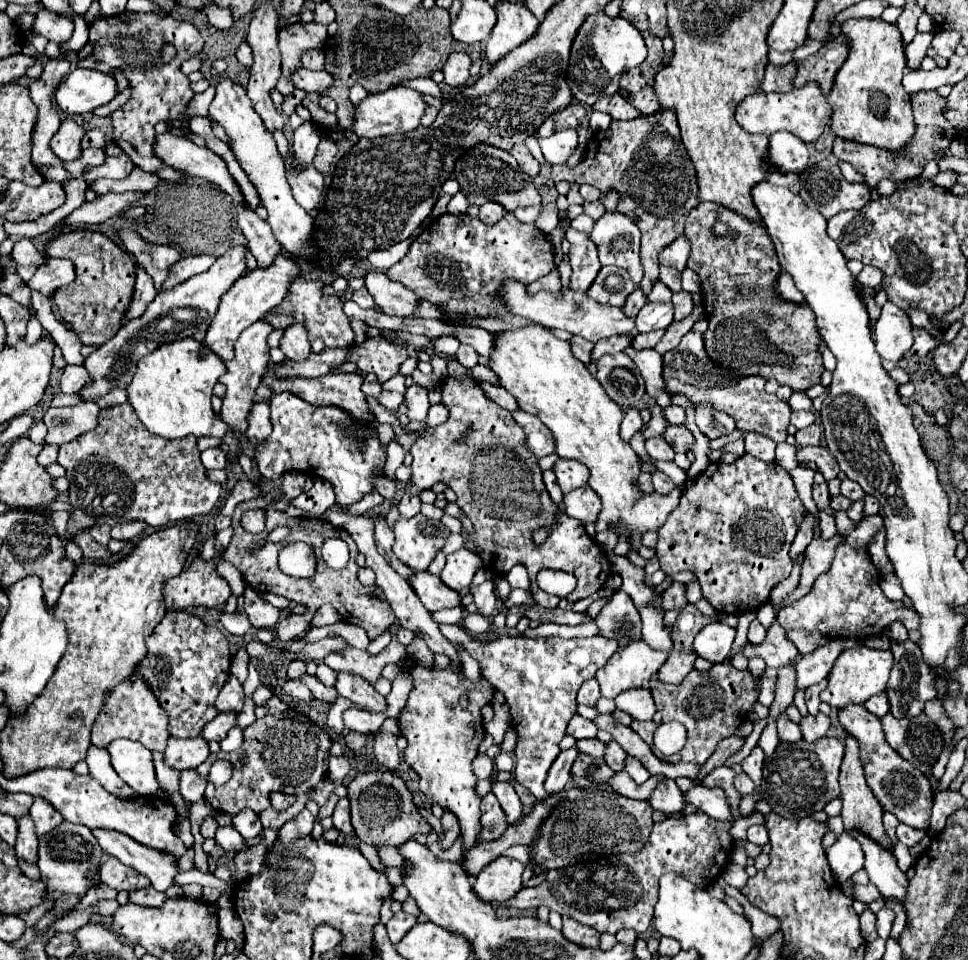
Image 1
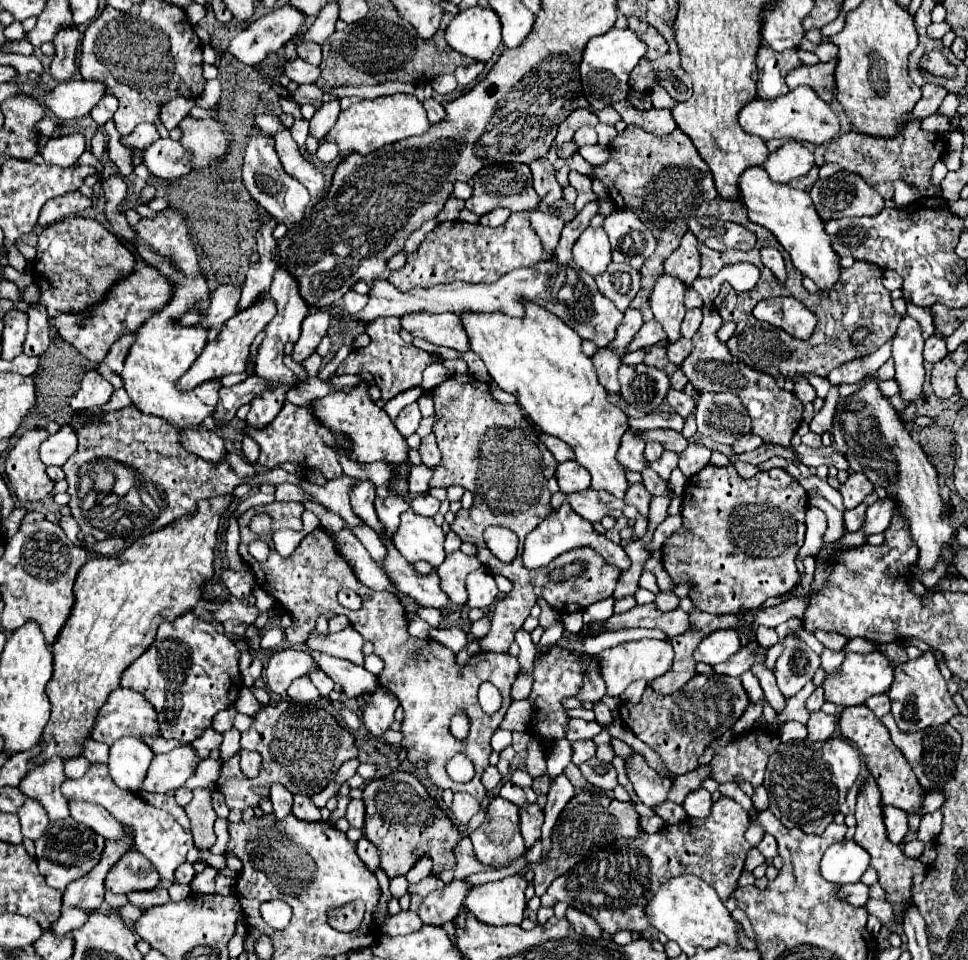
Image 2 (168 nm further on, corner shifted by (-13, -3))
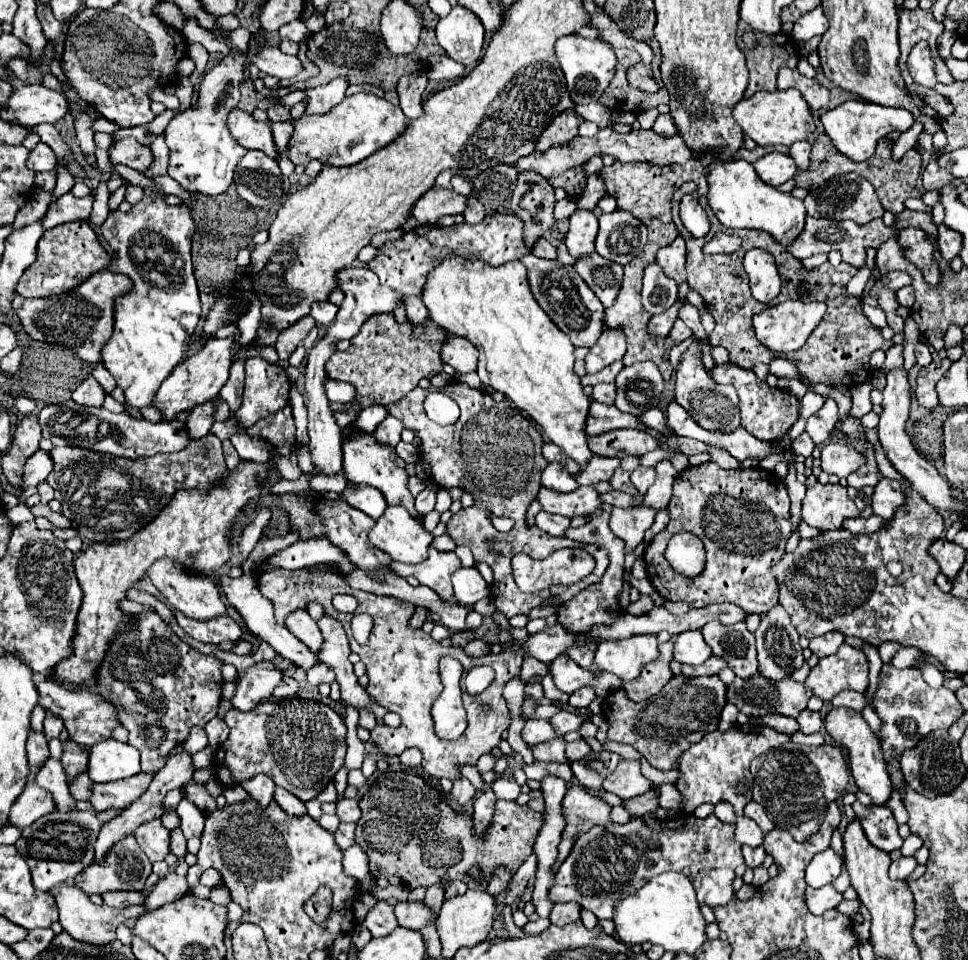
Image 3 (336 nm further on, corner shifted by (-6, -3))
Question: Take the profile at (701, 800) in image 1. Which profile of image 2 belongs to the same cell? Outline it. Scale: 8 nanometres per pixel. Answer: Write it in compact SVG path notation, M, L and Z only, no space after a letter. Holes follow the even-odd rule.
M705 788L695 790L693 794L687 794L681 806L691 818L705 818L711 812L711 794Z

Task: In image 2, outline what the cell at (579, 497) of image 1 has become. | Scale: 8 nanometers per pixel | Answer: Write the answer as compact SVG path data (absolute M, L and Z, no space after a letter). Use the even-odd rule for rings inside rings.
M593 488L569 494L567 502L581 518L589 522L599 522L603 516L609 514L609 510L623 506L619 498L613 498L613 494L603 490L593 490Z

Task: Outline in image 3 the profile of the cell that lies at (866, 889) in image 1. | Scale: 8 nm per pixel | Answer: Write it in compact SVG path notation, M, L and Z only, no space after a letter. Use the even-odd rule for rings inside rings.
M832 884L830 886L822 886L818 890L806 888L806 904L808 904L808 910L812 914L824 914L826 910L836 908L842 900L844 900L842 892L838 892Z

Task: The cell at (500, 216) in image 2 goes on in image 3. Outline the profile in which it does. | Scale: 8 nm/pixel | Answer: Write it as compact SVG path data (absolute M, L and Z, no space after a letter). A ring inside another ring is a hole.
M470 196L468 198L468 206L464 210L464 220L468 224L478 224L478 222L484 220L484 216L486 216L486 208L482 206L482 202L478 202L478 198Z

